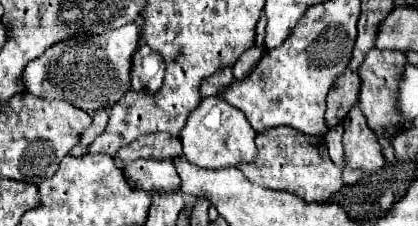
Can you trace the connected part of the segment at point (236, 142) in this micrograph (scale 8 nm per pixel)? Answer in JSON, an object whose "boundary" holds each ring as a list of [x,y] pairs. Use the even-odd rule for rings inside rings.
{"boundary":[[[212,96],[204,98],[198,108],[188,116],[186,126],[180,132],[180,140],[184,146],[184,156],[190,164],[200,168],[230,168],[240,162],[252,162],[256,158],[254,144],[254,128],[248,124],[248,118],[238,108],[228,102]]]}

